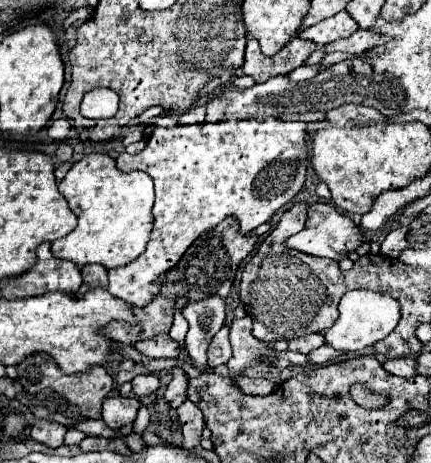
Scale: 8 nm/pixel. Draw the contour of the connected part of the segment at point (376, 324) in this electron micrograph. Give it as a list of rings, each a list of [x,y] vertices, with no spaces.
[[[357,289],[343,295],[339,303],[339,319],[331,329],[325,331],[325,343],[329,343],[333,349],[341,351],[361,351],[367,345],[375,345],[377,341],[385,339],[399,323],[399,303],[385,293],[375,293],[369,289]]]

